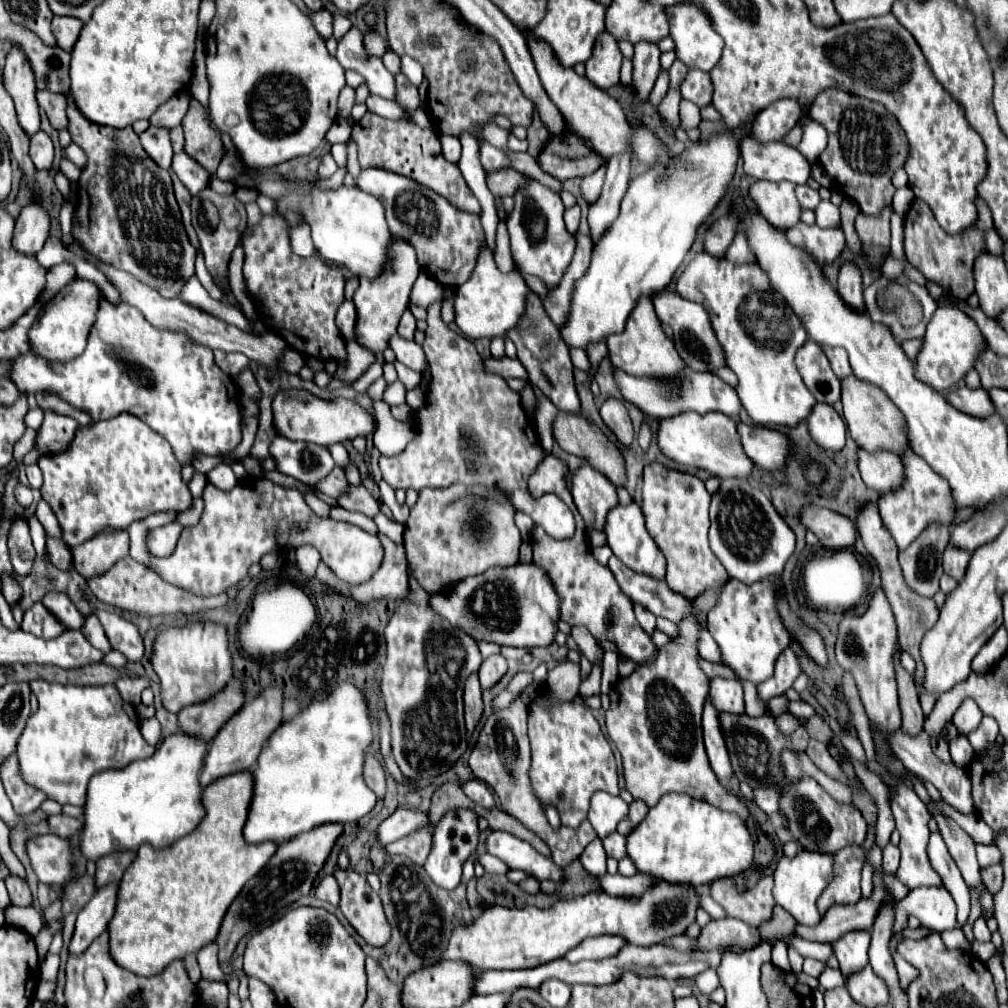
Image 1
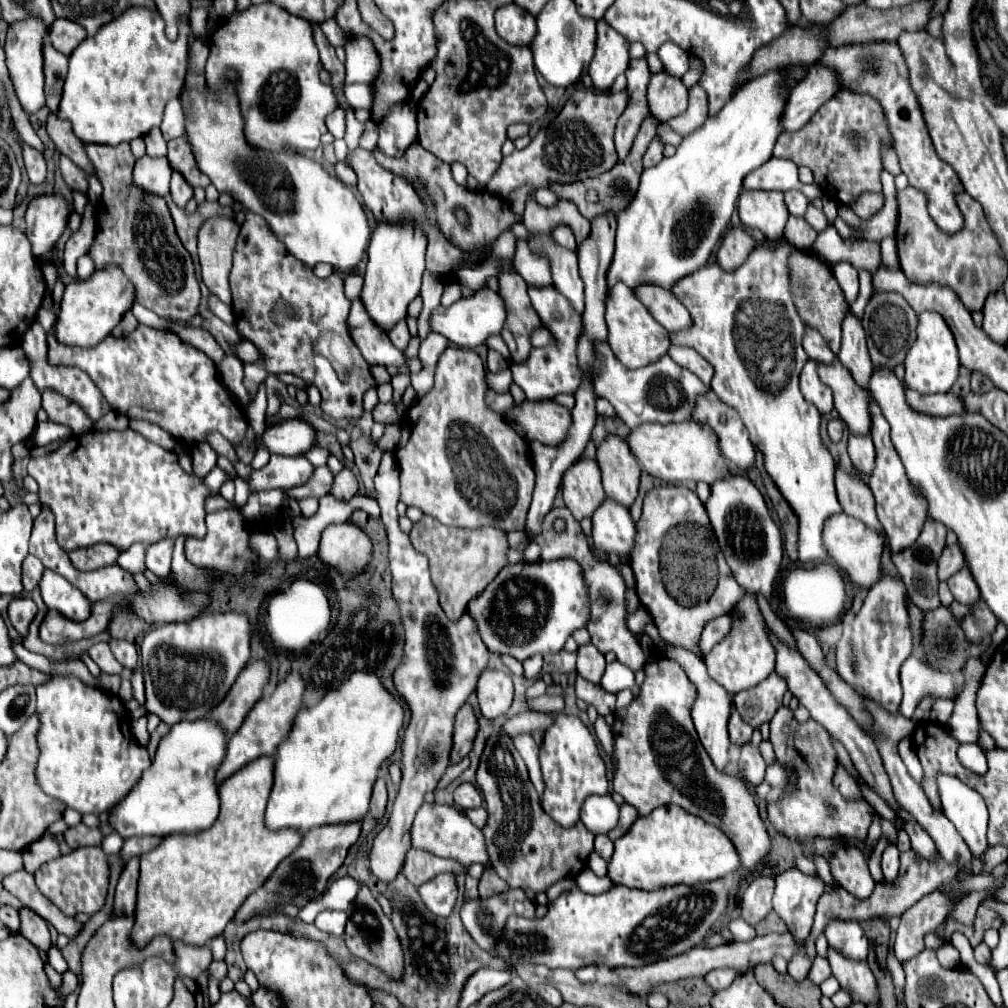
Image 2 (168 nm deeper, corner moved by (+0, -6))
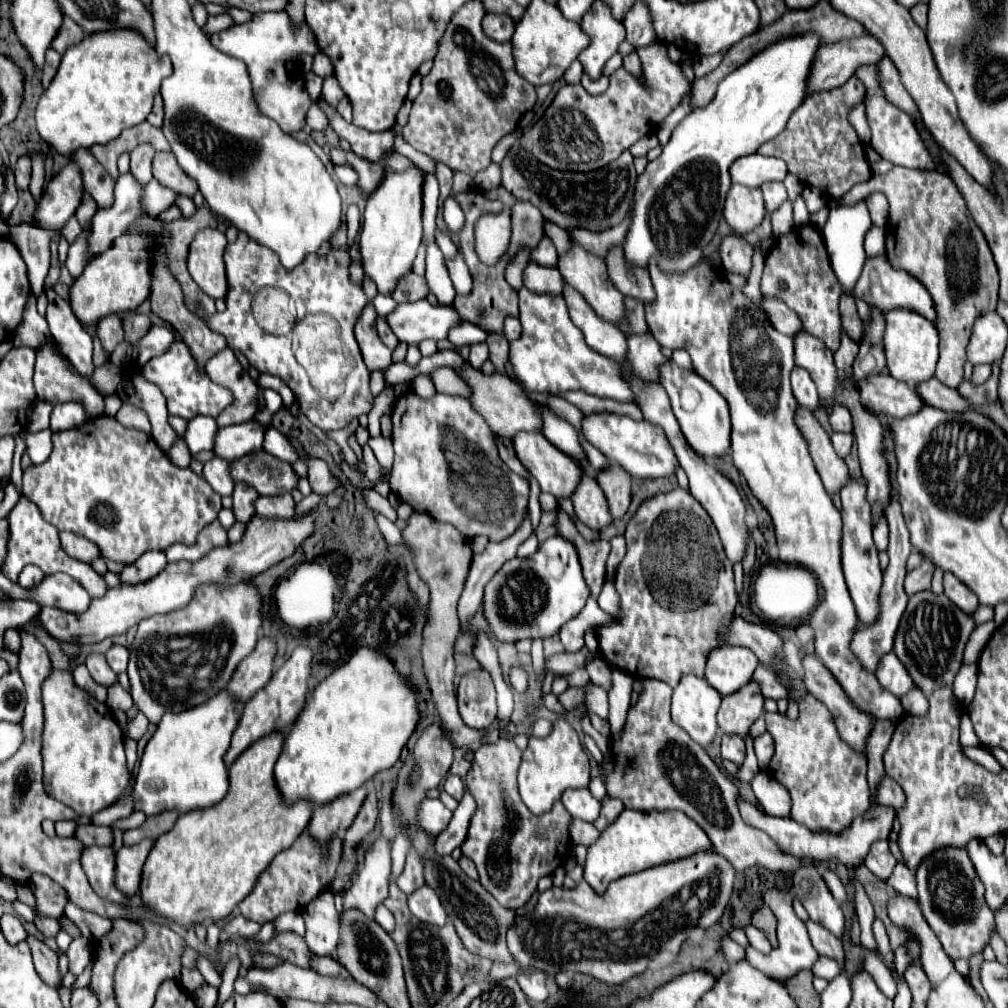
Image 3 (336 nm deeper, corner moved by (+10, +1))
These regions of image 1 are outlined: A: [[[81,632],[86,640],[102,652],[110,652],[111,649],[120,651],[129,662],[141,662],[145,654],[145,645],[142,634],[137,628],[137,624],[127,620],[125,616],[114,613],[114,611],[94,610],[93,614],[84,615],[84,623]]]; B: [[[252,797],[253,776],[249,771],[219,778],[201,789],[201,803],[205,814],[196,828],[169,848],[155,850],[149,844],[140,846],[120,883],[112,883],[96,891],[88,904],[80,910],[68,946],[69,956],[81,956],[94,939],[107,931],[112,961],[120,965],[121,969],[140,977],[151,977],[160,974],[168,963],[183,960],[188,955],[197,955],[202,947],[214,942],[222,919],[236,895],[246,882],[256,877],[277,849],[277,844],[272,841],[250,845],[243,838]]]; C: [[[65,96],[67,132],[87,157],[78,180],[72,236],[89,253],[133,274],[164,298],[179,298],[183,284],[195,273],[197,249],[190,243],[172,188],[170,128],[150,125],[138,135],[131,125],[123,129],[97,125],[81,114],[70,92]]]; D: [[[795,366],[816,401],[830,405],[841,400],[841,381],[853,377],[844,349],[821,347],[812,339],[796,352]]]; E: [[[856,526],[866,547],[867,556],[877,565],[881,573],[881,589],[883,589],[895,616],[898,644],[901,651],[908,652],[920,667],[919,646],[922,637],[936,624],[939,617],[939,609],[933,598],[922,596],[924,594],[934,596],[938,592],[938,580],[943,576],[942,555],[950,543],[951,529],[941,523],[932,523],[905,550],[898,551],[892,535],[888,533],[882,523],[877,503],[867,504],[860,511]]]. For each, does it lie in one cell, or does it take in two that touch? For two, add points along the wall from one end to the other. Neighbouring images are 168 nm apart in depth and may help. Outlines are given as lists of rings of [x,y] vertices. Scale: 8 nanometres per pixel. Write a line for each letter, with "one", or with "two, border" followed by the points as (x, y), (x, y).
A: two, border (94, 613), (94, 616), (103, 627), (103, 632), (111, 648)
B: two, border (119, 883), (116, 890), (114, 913), (107, 923), (107, 930)
C: two, border (139, 135), (139, 142), (142, 148), (159, 165), (168, 169)
D: two, border (823, 347), (822, 349), (832, 372), (840, 381)
E: two, border (899, 551), (897, 558), (902, 579), (912, 590), (921, 596)

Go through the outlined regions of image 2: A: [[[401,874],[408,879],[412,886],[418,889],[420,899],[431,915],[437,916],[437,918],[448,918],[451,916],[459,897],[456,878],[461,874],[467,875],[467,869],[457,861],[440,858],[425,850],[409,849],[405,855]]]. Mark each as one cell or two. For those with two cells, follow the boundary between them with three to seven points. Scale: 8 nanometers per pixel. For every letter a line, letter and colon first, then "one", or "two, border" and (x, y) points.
A: two, border (455, 878), (450, 873), (439, 873), (425, 881), (418, 889)

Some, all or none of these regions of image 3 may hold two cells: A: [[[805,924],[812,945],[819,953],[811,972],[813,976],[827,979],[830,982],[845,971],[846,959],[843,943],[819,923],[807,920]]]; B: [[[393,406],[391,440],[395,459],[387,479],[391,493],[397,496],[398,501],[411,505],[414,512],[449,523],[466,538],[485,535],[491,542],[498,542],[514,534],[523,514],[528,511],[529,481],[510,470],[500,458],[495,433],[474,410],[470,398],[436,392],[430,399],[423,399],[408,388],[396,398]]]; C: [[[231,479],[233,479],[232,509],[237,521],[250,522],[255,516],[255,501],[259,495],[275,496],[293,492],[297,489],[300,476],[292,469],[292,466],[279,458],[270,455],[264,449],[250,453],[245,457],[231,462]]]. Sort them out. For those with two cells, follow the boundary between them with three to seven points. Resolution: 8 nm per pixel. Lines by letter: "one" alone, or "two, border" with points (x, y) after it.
A: two, border (819, 955), (825, 955), (832, 959), (843, 971)
B: one
C: two, border (233, 482), (242, 480), (259, 494)

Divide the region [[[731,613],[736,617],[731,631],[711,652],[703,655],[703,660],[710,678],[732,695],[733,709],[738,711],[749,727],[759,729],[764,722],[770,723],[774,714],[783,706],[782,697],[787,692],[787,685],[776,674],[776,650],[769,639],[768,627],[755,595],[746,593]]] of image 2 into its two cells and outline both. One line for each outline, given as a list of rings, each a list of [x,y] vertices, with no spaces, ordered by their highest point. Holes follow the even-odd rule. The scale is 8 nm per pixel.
[[[746,593],[731,613],[736,617],[731,631],[711,652],[703,655],[703,660],[710,678],[733,696],[754,688],[775,671],[776,650],[769,639],[768,627],[760,613],[755,595]]]
[[[776,671],[750,690],[744,690],[732,696],[733,709],[752,729],[759,729],[764,722],[769,722],[783,706],[782,697],[787,692],[787,685]]]

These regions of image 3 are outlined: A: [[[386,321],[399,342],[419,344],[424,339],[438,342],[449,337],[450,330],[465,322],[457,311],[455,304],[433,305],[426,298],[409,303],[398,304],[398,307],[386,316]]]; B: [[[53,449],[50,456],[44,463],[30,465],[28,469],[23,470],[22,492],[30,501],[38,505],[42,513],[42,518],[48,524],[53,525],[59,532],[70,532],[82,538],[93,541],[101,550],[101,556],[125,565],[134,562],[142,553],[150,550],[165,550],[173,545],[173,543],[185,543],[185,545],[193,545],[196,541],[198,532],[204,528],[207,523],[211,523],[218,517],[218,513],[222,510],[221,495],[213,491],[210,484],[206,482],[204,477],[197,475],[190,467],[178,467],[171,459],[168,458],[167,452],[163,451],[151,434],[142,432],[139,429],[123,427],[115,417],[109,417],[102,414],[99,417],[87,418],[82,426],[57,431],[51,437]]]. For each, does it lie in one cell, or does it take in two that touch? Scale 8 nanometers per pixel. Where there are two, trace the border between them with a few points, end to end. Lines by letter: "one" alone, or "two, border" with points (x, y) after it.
A: one
B: one

